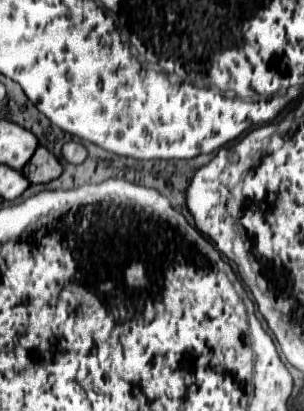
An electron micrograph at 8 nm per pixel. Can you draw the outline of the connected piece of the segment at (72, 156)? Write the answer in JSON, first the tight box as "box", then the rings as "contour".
{"box":[62,142,88,164],"contour":[[[68,142],[68,144],[64,144],[62,154],[64,154],[64,158],[66,158],[68,162],[80,164],[80,162],[84,162],[84,158],[86,158],[88,152],[86,152],[86,148],[84,148],[80,142]]]}

